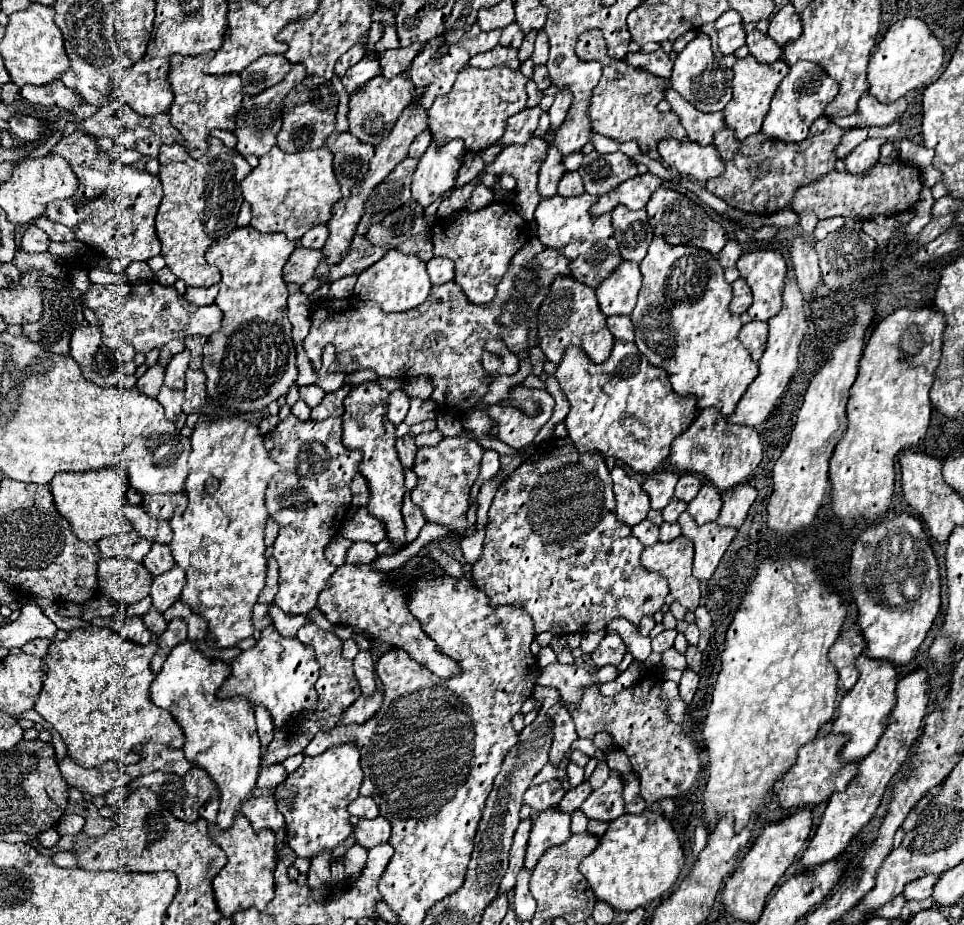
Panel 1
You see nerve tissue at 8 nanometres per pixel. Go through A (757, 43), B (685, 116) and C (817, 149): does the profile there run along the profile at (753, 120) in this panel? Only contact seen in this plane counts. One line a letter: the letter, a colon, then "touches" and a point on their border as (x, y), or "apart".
A: touches (762, 62)
B: touches (723, 119)
C: touches (737, 137)

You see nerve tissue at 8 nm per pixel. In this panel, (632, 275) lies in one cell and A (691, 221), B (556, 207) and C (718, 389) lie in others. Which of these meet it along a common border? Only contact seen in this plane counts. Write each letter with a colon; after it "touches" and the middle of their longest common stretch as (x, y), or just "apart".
A: apart
B: touches (609, 274)
C: touches (639, 288)

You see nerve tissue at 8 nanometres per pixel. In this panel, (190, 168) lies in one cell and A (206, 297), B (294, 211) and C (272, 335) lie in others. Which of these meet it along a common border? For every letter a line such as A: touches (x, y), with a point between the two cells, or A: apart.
A: touches (202, 287)
B: touches (241, 187)
C: touches (214, 264)

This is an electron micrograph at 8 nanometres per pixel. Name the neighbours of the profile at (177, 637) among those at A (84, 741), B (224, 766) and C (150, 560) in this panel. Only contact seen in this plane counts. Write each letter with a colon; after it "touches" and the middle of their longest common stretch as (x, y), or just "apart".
A: touches (152, 658)
B: touches (169, 654)
C: apart

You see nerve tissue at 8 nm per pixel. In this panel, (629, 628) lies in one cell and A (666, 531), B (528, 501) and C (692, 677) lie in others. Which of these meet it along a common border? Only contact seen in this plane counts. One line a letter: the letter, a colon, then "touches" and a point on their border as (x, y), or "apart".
A: apart
B: touches (623, 618)
C: apart

